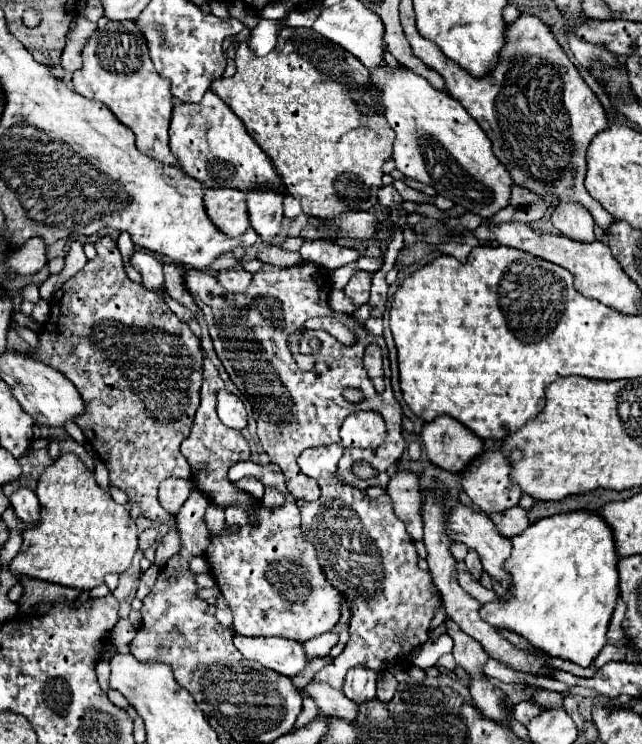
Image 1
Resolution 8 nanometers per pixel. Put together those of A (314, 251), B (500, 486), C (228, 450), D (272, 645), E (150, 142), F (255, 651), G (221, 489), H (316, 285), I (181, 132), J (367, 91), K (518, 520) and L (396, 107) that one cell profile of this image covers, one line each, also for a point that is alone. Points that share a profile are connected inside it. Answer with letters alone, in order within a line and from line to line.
A
B
C G
D F
E
H
I
J
K
L

